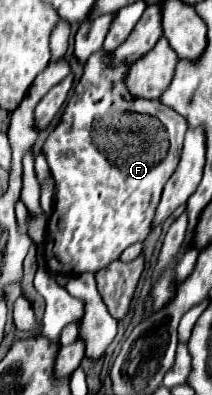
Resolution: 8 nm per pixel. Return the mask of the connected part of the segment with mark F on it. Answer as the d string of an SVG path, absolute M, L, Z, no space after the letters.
M95 52L95 56L85 64L83 76L75 86L59 124L53 128L41 150L57 186L55 210L47 220L43 240L45 260L55 276L97 272L117 260L127 246L143 242L151 232L151 220L161 198L161 190L179 166L179 150L183 148L187 122L161 102L137 100L135 104L135 98L131 100L123 84L127 68L129 66L109 68L105 52Z

